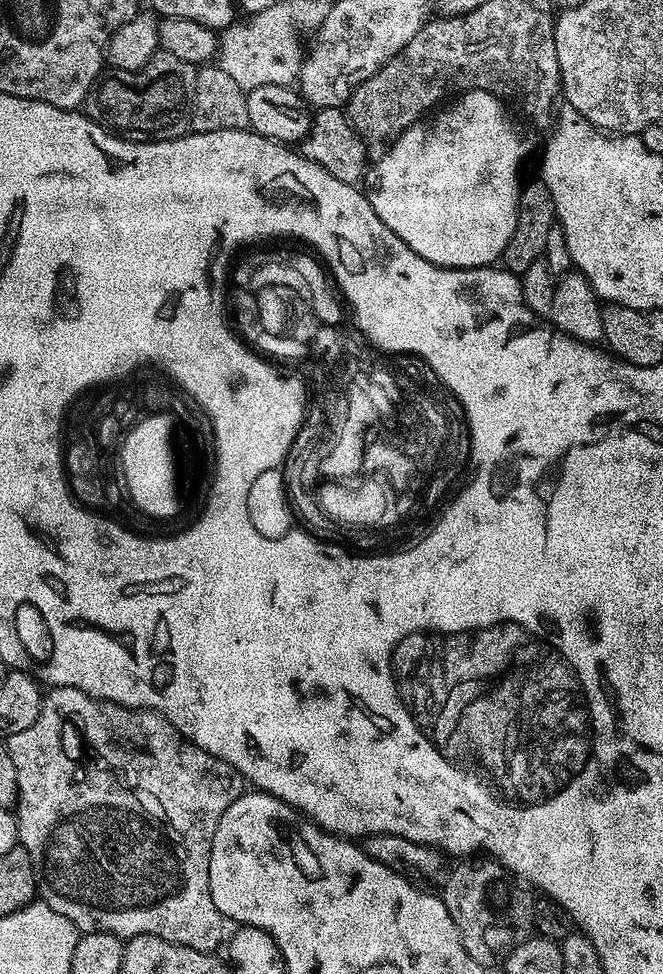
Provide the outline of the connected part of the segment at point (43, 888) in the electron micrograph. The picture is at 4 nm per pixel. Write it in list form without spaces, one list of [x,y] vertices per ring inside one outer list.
[[[49,687],[40,705],[38,718],[26,730],[7,737],[10,758],[14,758],[14,770],[18,770],[18,798],[16,799],[16,821],[20,835],[19,847],[30,854],[30,862],[38,877],[38,896],[50,910],[58,910],[62,918],[70,918],[81,933],[109,932],[121,938],[133,936],[157,936],[172,944],[190,946],[199,952],[217,951],[216,947],[226,940],[226,921],[220,915],[214,898],[210,898],[210,850],[214,830],[230,802],[244,795],[246,781],[243,776],[226,762],[214,758],[206,750],[191,744],[183,734],[159,712],[149,712],[143,708],[123,708],[109,700],[95,700],[90,694],[73,688]]]

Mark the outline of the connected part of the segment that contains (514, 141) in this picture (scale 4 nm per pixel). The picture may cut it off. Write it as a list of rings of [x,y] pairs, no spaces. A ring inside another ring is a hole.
[[[473,90],[459,93],[455,99],[445,103],[439,111],[432,114],[437,114],[437,116],[429,115],[427,118],[409,126],[397,140],[391,141],[381,151],[385,152],[381,154],[380,161],[373,168],[371,165],[366,195],[370,206],[374,206],[374,214],[378,214],[378,218],[382,218],[384,225],[394,234],[398,234],[398,238],[402,238],[402,242],[406,242],[406,246],[410,246],[410,250],[414,250],[414,254],[426,258],[426,262],[437,264],[443,268],[487,268],[495,265],[503,257],[506,242],[510,242],[510,234],[514,234],[514,226],[518,222],[518,214],[520,213],[522,180],[516,177],[520,172],[516,163],[524,156],[524,140],[520,137],[520,132],[516,129],[511,114],[504,108],[507,108],[505,101],[494,95],[493,92]]]

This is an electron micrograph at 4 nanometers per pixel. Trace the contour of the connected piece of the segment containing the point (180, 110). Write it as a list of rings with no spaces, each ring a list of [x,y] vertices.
[[[163,50],[142,66],[142,70],[108,70],[90,86],[88,97],[84,99],[82,111],[96,124],[107,125],[113,133],[126,134],[127,139],[143,142],[145,140],[177,140],[189,131],[192,123],[192,95],[196,81],[196,68]]]

